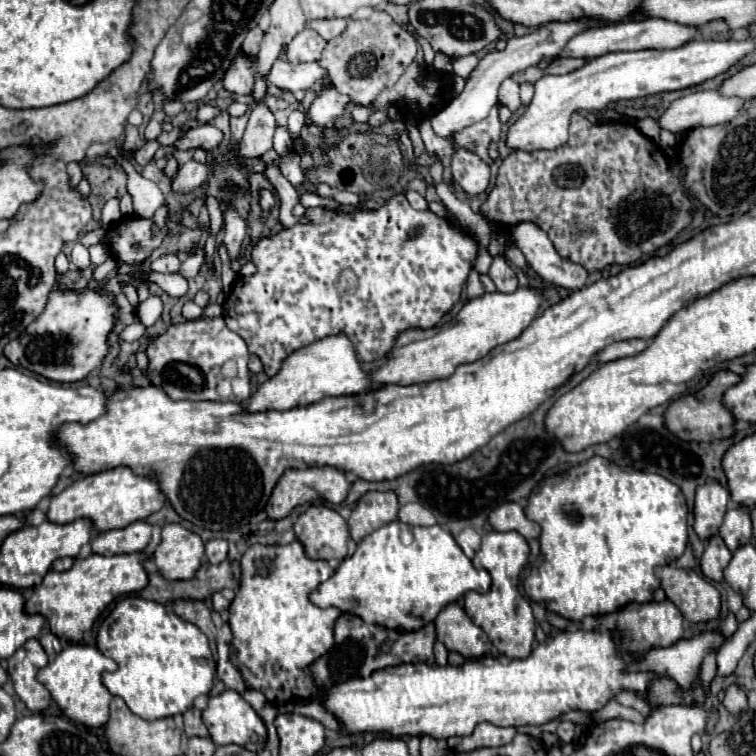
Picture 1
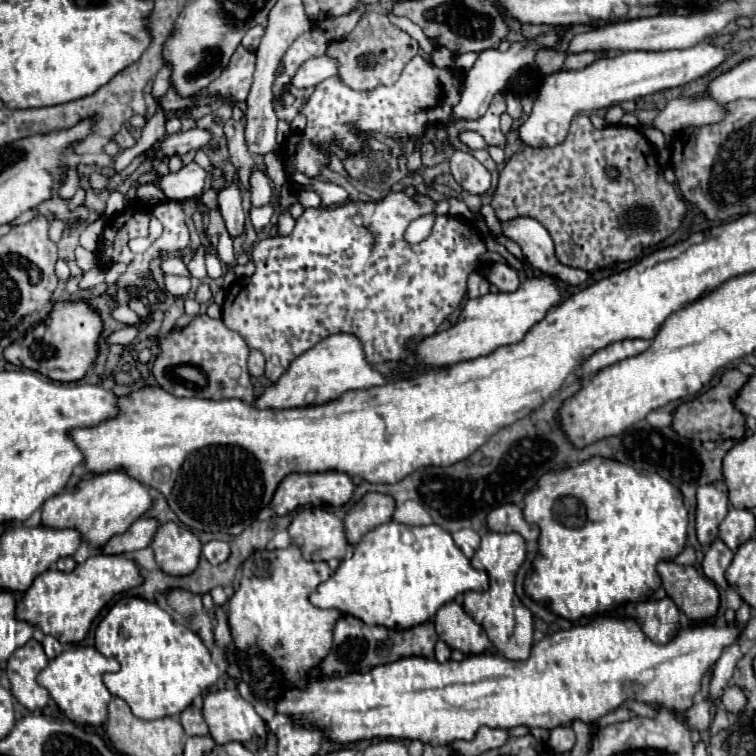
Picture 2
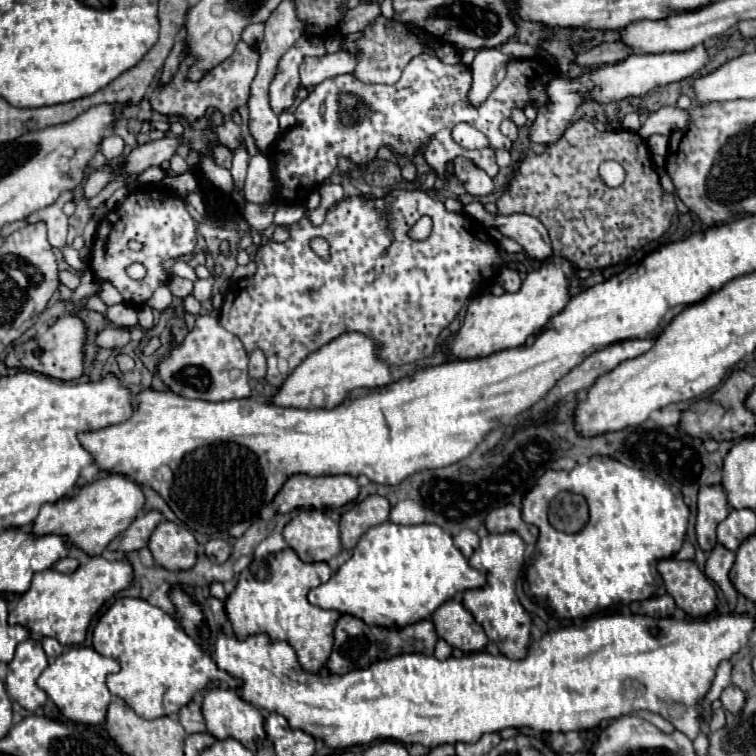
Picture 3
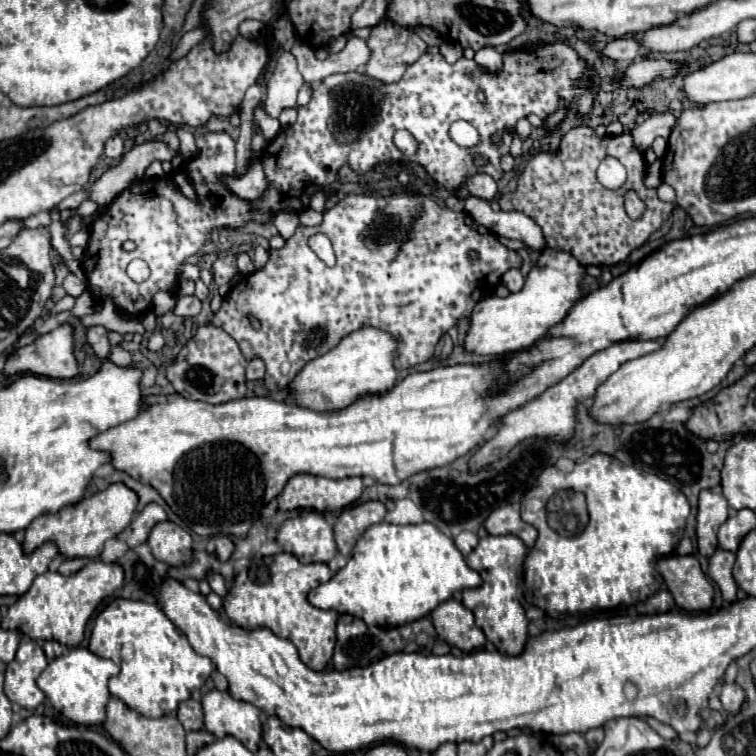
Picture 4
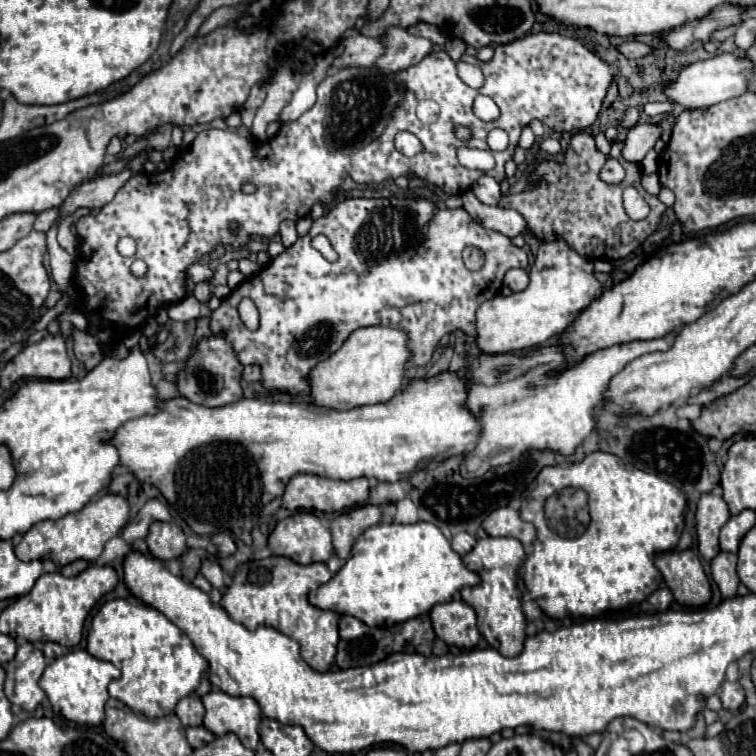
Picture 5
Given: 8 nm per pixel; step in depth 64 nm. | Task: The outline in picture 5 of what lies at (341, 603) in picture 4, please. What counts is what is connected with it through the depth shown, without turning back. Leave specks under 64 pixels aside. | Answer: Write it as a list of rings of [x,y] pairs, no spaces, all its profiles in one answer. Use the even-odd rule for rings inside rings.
[[[416,522],[416,524],[376,524],[370,526],[354,544],[350,560],[340,568],[340,572],[320,588],[312,590],[308,600],[312,606],[322,610],[332,610],[338,614],[350,614],[362,620],[368,626],[394,626],[426,614],[432,610],[434,604],[450,602],[454,592],[464,586],[480,584],[480,576],[470,572],[462,558],[452,550],[450,542],[444,534],[430,522]]]

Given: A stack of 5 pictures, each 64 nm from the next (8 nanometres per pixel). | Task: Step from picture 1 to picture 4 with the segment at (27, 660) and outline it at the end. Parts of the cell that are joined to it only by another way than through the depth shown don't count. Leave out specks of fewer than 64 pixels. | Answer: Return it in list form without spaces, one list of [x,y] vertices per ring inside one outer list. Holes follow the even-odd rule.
[[[24,638],[20,642],[16,658],[6,668],[4,692],[10,702],[20,704],[26,710],[34,710],[44,702],[46,694],[36,686],[36,678],[46,668],[46,656],[38,642]]]

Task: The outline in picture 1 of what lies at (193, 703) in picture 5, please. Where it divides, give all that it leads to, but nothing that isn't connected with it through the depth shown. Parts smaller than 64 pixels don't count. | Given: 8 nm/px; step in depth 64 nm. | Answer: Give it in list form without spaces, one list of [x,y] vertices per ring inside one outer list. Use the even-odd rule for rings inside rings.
[[[190,708],[190,710],[184,712],[184,732],[188,736],[202,736],[202,738],[210,736],[208,728],[202,722],[202,716],[200,716],[198,708]]]

